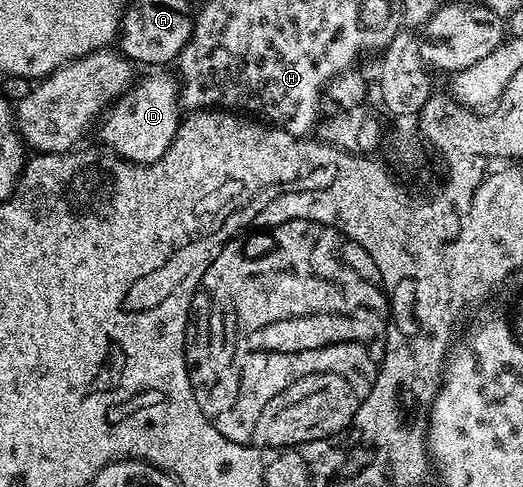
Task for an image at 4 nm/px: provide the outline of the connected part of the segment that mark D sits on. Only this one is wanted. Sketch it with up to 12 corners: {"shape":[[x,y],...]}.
{"shape":[[150,72],[105,111],[101,145],[155,162],[178,135],[180,86]]}

